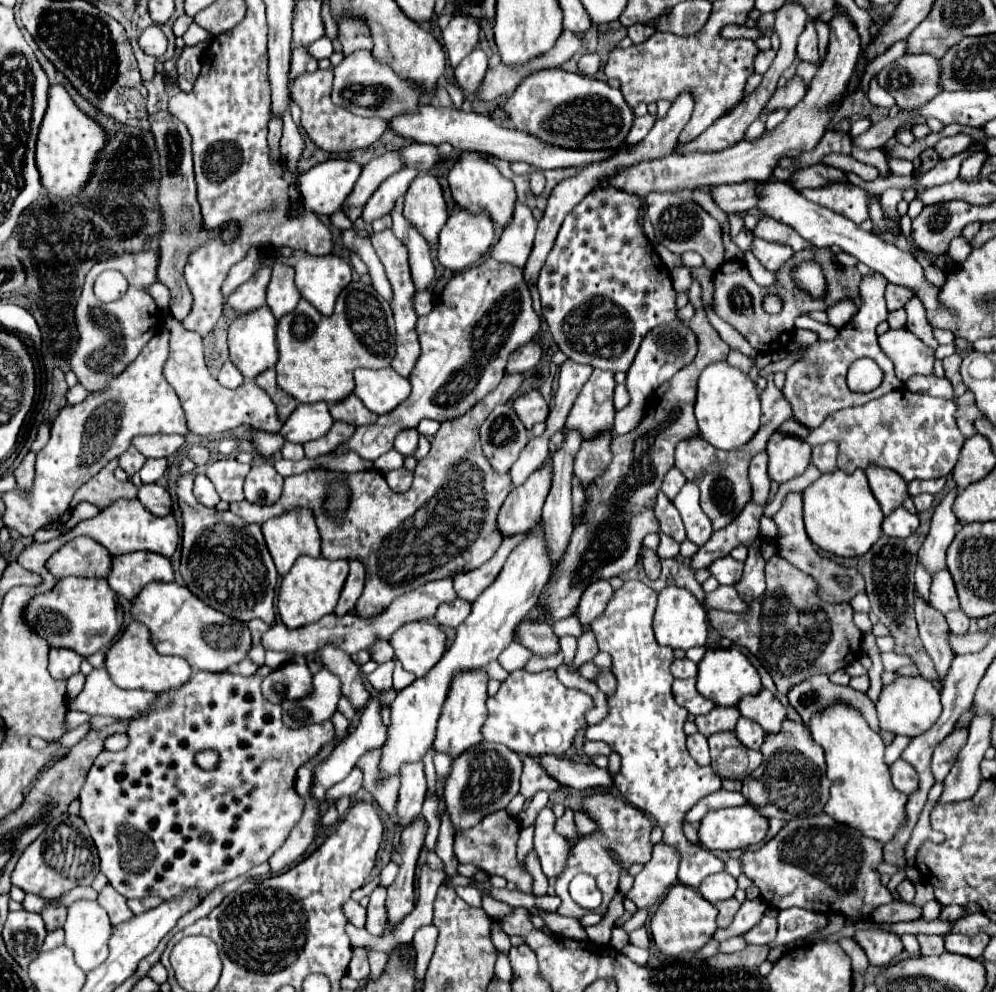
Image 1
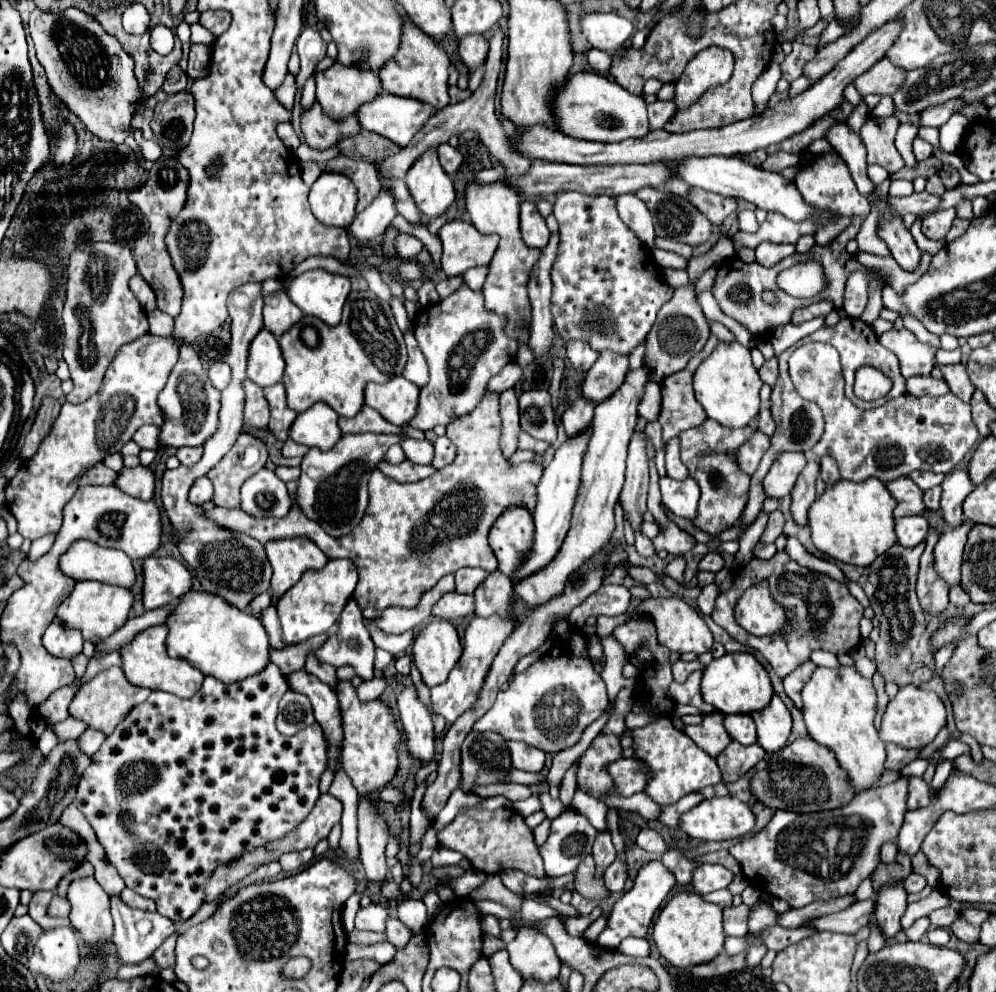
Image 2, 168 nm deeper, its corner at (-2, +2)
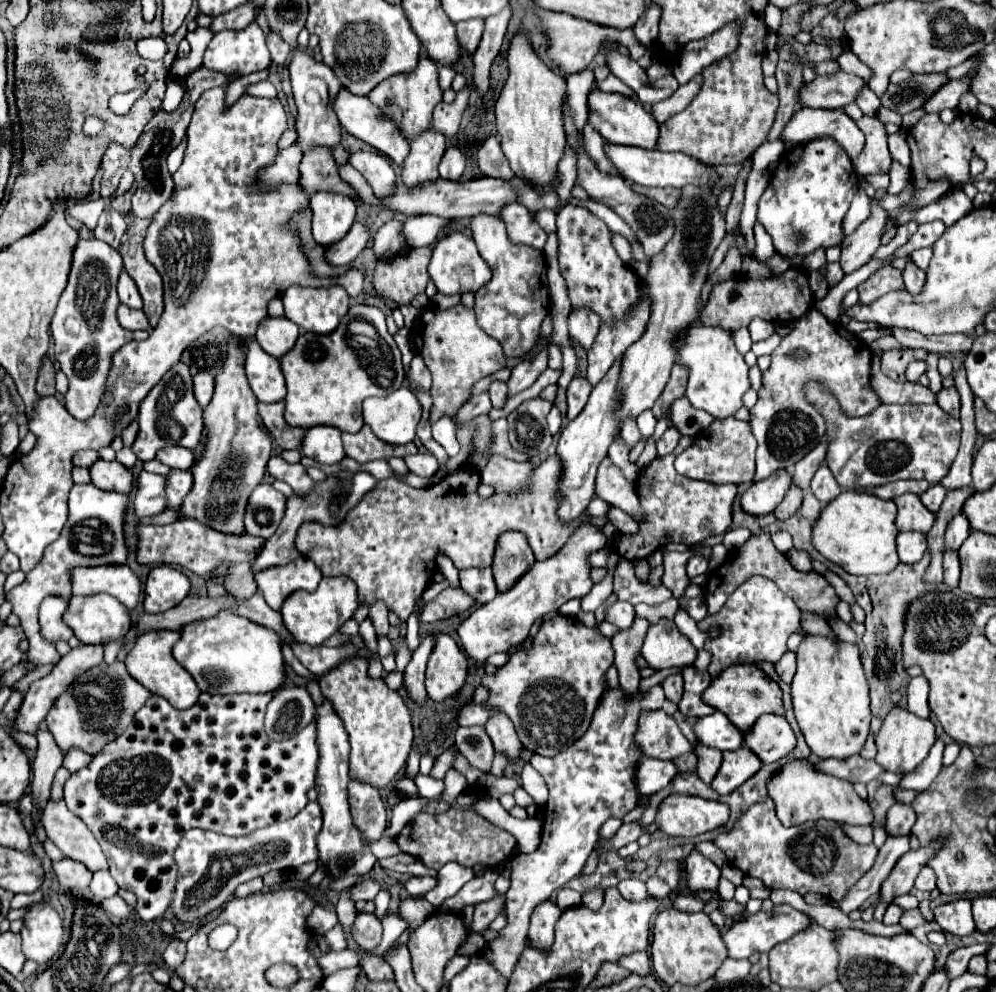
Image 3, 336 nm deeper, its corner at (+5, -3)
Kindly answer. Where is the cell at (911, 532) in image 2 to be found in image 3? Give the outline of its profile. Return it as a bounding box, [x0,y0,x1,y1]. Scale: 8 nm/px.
[898,532,928,564]

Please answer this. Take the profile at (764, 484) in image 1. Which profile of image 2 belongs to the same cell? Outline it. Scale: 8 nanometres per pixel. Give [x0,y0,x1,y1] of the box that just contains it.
[737,431,769,473]

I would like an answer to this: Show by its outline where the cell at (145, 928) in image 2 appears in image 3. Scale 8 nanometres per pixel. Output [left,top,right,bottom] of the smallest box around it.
[90,870,114,898]

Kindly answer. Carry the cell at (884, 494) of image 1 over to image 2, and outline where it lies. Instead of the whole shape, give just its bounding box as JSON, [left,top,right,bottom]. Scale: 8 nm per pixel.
[885,477,925,517]

